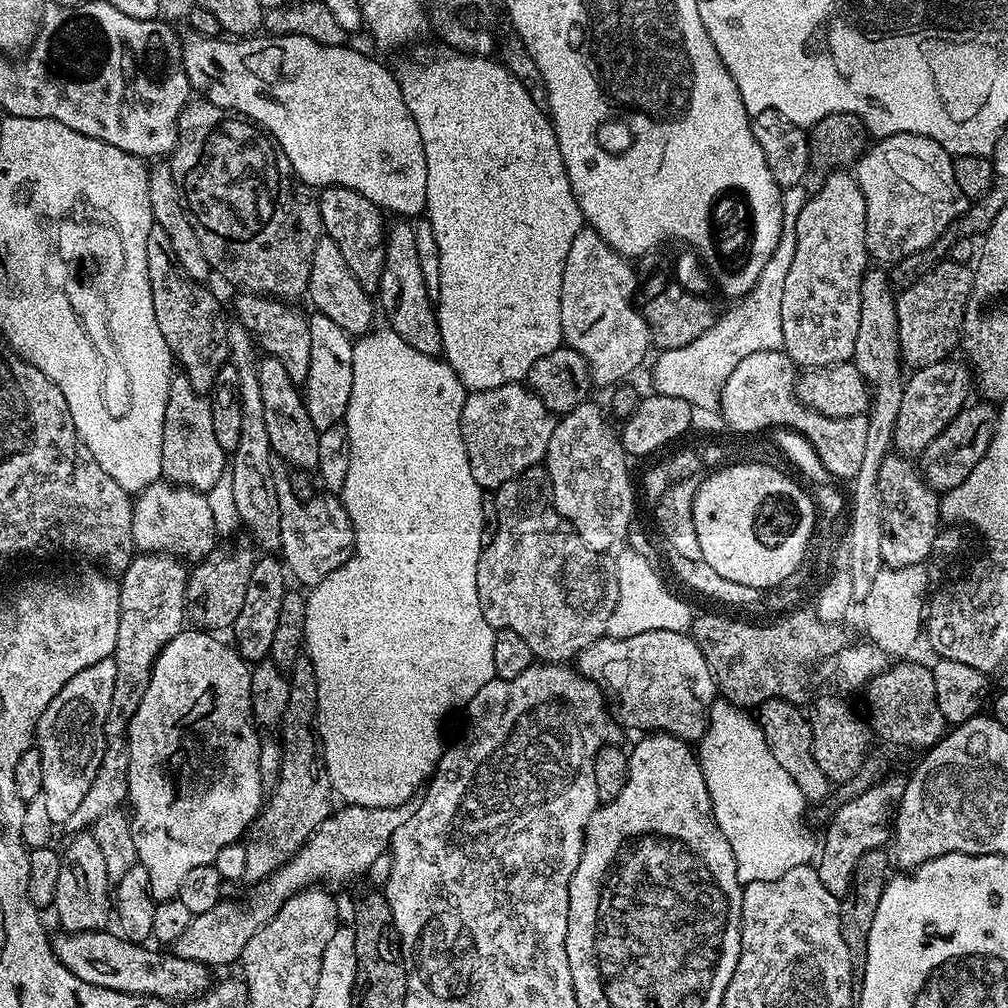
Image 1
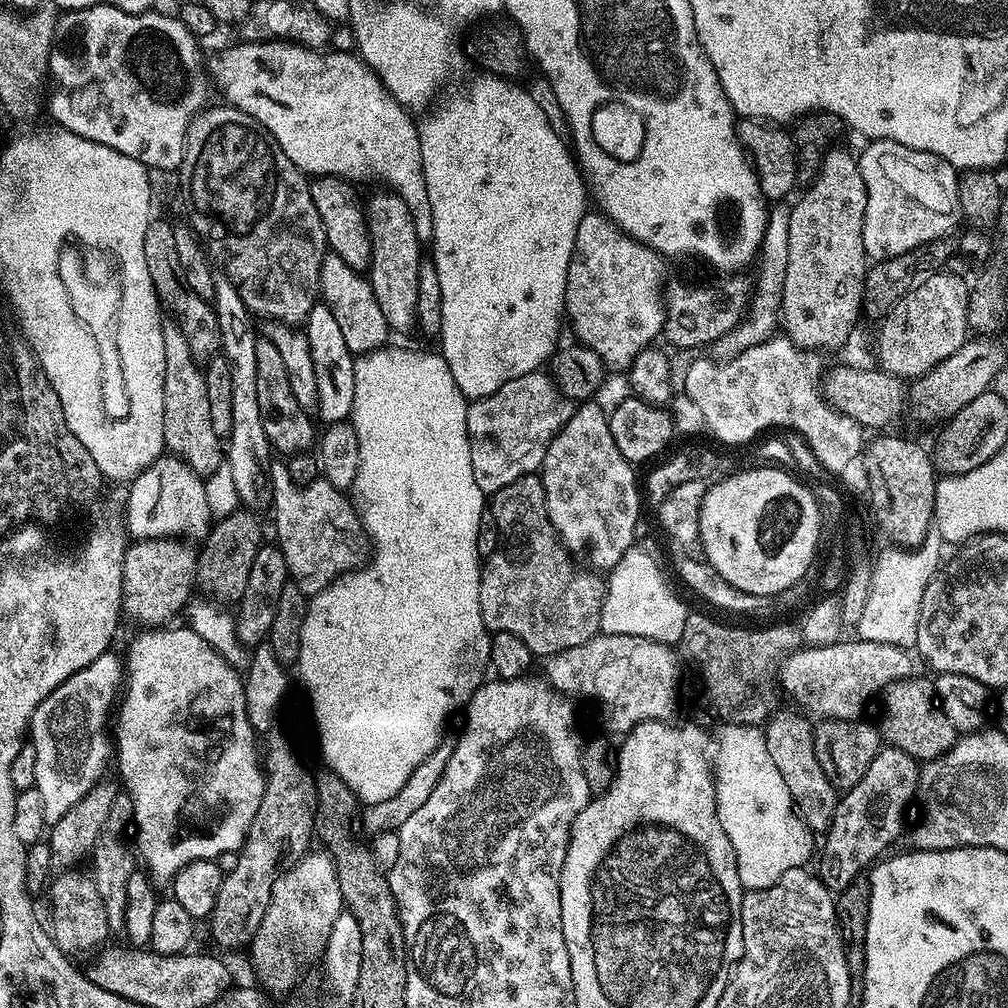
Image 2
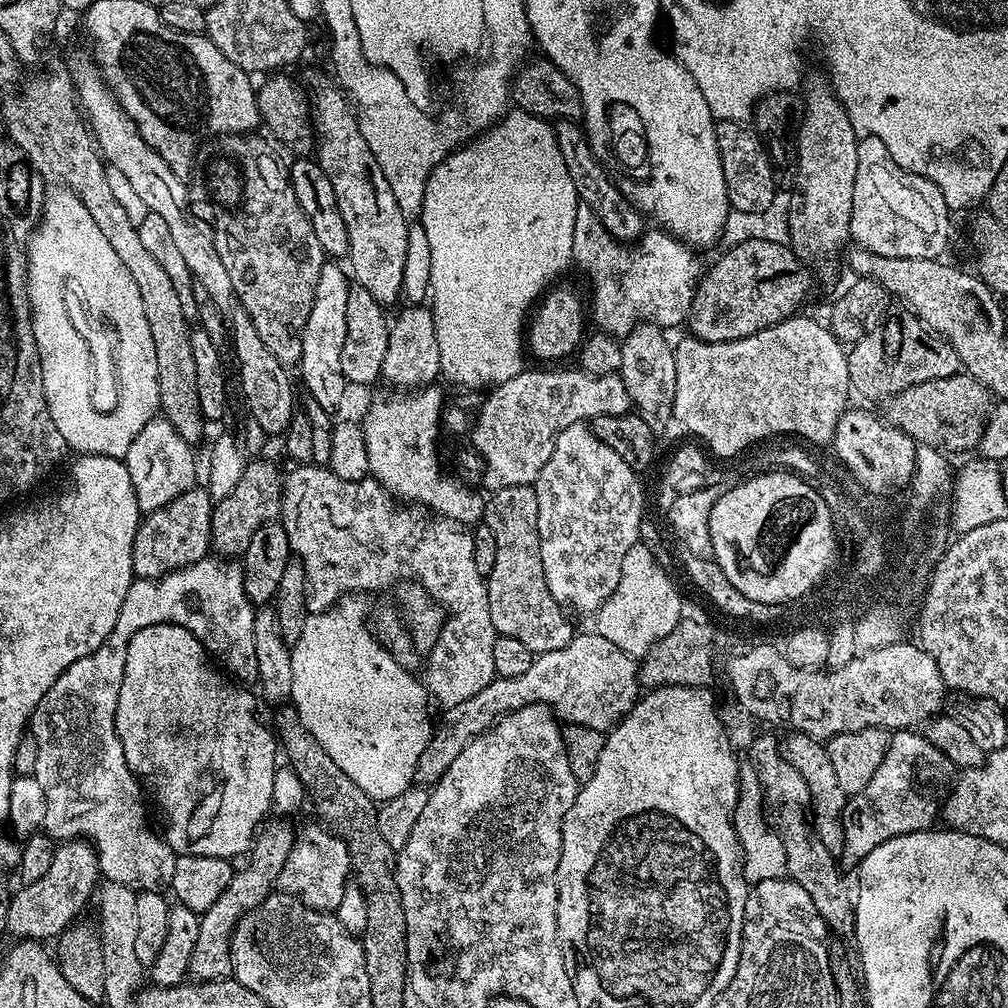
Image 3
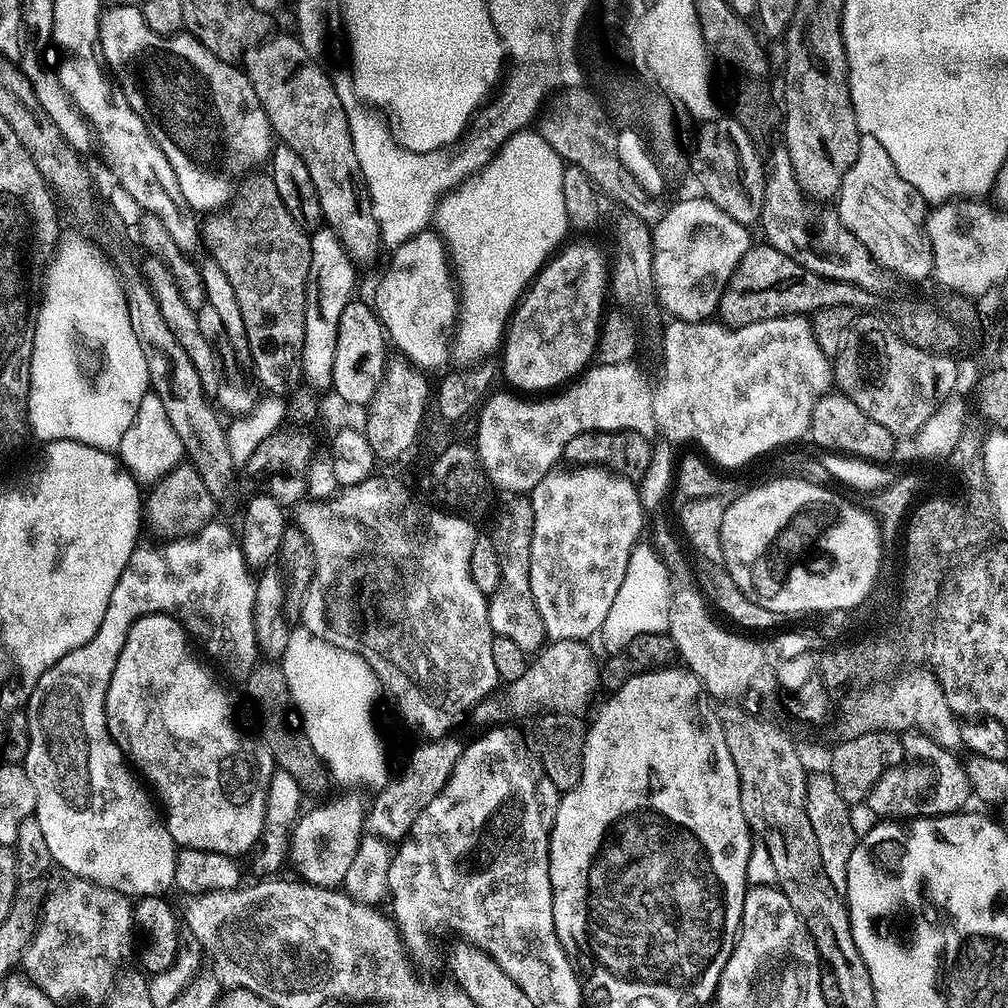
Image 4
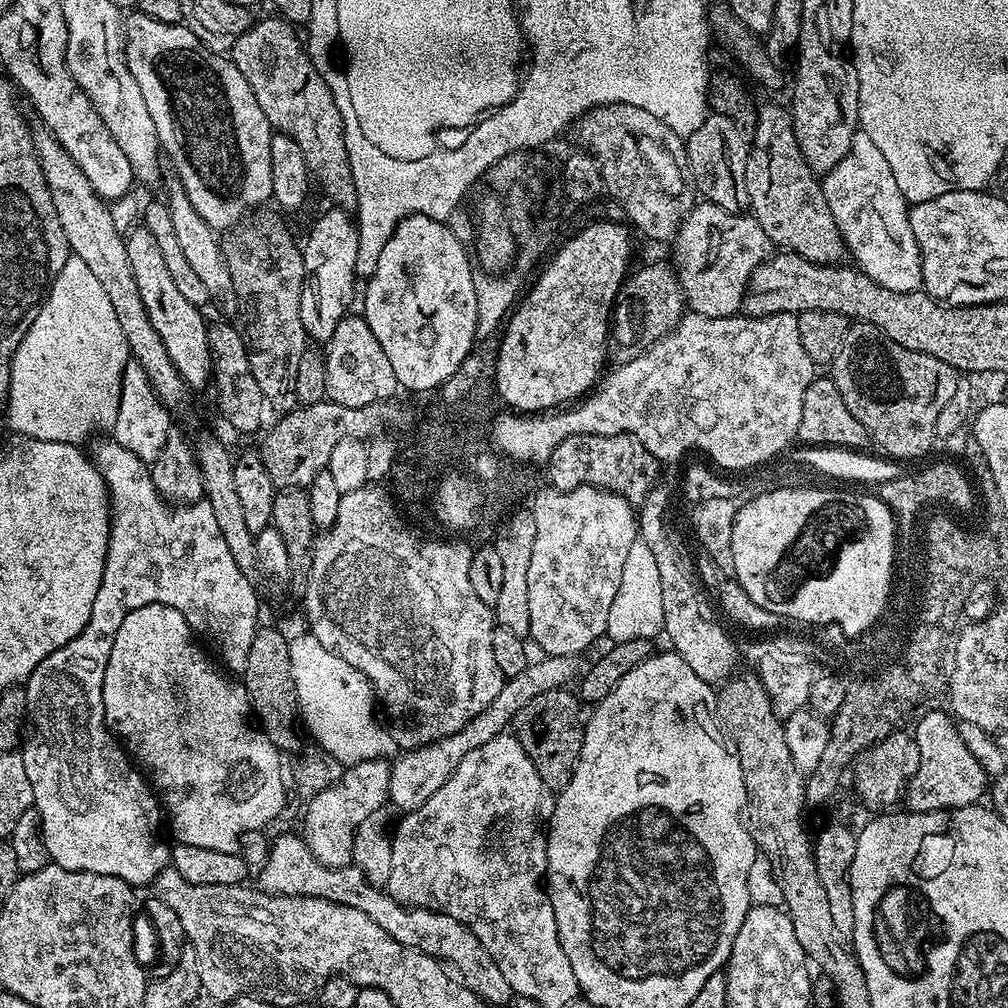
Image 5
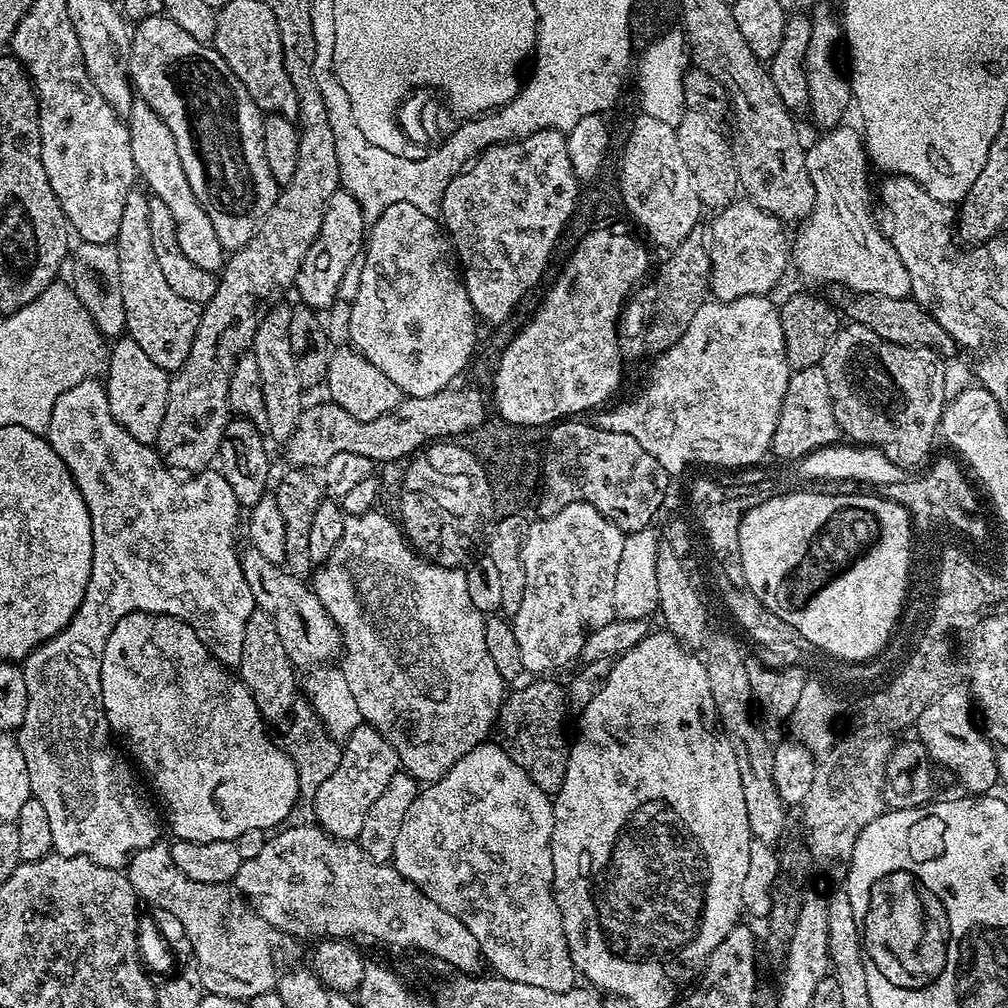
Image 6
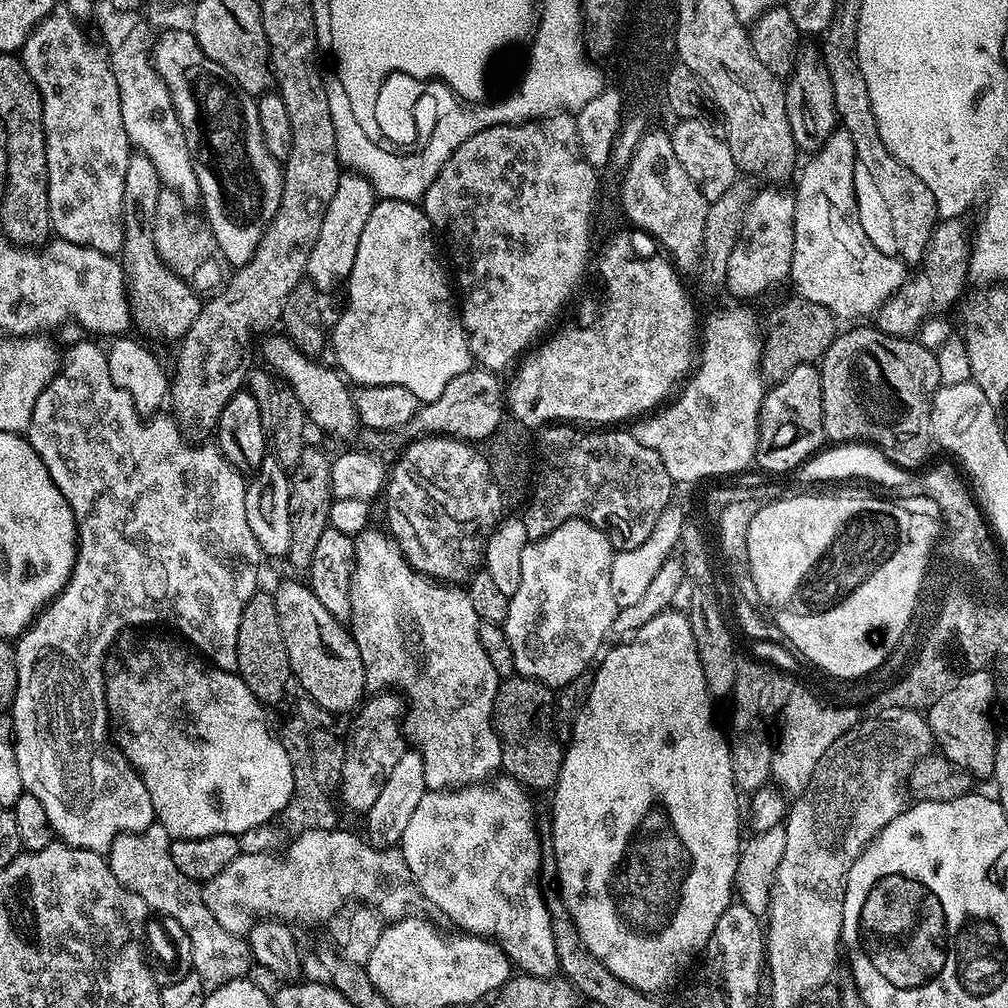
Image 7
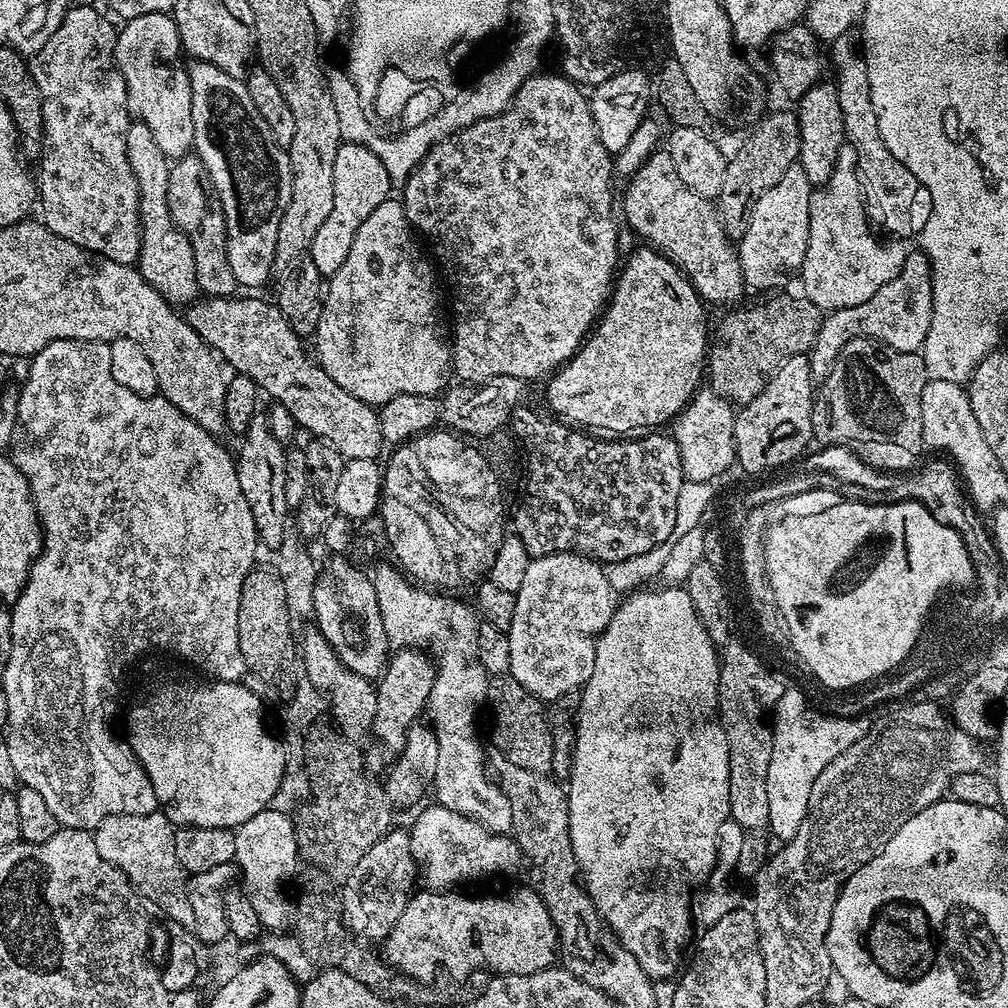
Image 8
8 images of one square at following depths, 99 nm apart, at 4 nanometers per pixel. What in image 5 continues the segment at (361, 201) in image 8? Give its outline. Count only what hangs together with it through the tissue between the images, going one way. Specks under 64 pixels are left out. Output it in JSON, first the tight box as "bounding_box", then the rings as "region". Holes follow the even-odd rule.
{"bounding_box":[300,206,360,341],"region":[[[328,206],[313,222],[308,237],[302,240],[304,285],[300,313],[304,334],[309,341],[328,341],[330,334],[334,334],[334,326],[338,326],[343,316],[349,315],[352,295],[358,292],[356,263],[359,241],[360,229],[353,217],[345,209],[335,206]]]}

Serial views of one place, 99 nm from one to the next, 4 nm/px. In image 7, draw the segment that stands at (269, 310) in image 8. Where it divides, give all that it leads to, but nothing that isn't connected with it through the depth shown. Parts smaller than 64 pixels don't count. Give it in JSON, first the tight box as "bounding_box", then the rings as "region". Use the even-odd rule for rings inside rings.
{"bounding_box":[258,334,361,436],"region":[[[276,334],[265,335],[261,339],[265,339],[261,344],[259,341],[258,352],[260,348],[260,356],[265,360],[263,363],[287,387],[291,388],[302,406],[305,417],[311,423],[313,420],[322,431],[329,432],[332,436],[354,435],[356,428],[359,429],[361,427],[360,416],[356,413],[353,389],[346,383],[345,377],[335,367],[329,366],[327,368],[326,365],[319,364],[321,362],[319,359],[310,358],[304,354],[286,335],[272,335]]]}

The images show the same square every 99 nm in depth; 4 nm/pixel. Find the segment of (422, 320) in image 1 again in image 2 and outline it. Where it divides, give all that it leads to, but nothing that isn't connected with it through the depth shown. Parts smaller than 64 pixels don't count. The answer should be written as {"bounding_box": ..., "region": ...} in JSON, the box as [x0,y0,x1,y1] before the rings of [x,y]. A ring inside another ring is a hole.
{"bounding_box":[366,190,422,332],"region":[[[384,190],[366,200],[366,225],[372,247],[372,261],[366,275],[372,284],[374,298],[386,317],[389,329],[404,332],[413,327],[418,302],[418,270],[422,261],[422,244],[415,234],[414,218],[395,191]]]}

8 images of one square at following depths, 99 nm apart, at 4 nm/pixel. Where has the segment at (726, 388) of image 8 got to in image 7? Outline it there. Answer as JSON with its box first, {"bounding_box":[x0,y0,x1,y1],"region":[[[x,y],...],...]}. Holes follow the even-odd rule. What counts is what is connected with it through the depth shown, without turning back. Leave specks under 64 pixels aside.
{"bounding_box":[762,298,837,381],"region":[[[803,298],[788,300],[780,304],[766,316],[764,337],[764,359],[762,371],[769,381],[782,379],[794,366],[816,364],[826,354],[826,350],[837,338],[837,317],[832,315],[826,306],[818,306],[818,302],[810,302]]]}

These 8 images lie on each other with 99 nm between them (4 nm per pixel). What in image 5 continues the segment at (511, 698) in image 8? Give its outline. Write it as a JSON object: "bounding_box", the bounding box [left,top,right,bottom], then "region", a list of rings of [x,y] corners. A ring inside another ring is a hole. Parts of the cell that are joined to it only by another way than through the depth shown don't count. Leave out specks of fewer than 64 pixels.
{"bounding_box":[511,687,585,790],"region":[[[567,687],[546,690],[546,694],[538,694],[538,698],[530,698],[522,710],[512,719],[511,731],[522,742],[522,750],[530,754],[530,762],[534,762],[534,770],[542,777],[542,782],[553,790],[565,788],[576,769],[576,763],[584,741],[585,721],[580,720],[582,704],[575,695],[568,693]]]}

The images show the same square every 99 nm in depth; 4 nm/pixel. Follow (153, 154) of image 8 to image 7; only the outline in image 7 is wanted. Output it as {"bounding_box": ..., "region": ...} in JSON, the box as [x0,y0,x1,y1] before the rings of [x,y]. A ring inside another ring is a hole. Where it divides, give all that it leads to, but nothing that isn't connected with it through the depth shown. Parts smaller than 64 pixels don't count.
{"bounding_box":[118,151,202,342],"region":[[[133,151],[126,162],[124,244],[118,259],[124,265],[124,279],[128,285],[128,299],[135,327],[140,327],[148,336],[180,342],[186,330],[194,326],[194,318],[198,318],[202,300],[181,276],[166,266],[154,244],[154,210],[158,207],[161,187],[154,162],[150,162],[146,154]]]}

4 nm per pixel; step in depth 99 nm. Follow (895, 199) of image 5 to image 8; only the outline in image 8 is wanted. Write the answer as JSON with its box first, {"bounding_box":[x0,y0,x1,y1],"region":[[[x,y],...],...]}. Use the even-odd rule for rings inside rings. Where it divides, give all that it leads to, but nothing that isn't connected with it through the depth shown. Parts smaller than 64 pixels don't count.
{"bounding_box":[798,142,909,310],"region":[[[846,142],[838,150],[834,170],[826,183],[813,191],[810,202],[810,238],[806,242],[806,258],[798,279],[804,283],[803,295],[822,310],[849,308],[866,302],[890,278],[902,270],[909,249],[895,248],[876,240],[877,233],[864,208],[864,195],[856,169],[856,155]]]}

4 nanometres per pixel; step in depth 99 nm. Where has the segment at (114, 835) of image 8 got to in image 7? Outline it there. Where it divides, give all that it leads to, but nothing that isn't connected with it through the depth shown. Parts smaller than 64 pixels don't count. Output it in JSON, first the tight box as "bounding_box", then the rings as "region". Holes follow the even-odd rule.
{"bounding_box":[106,822,250,985],"region":[[[153,822],[141,832],[123,832],[106,853],[114,878],[118,878],[118,882],[125,884],[130,891],[137,892],[153,913],[160,912],[161,917],[178,918],[178,922],[182,922],[182,930],[190,934],[191,967],[209,985],[247,977],[250,965],[247,939],[243,935],[222,930],[222,926],[214,922],[214,916],[202,902],[201,885],[186,878],[186,874],[174,866],[174,858],[170,858],[172,841],[173,837],[159,822]]]}

